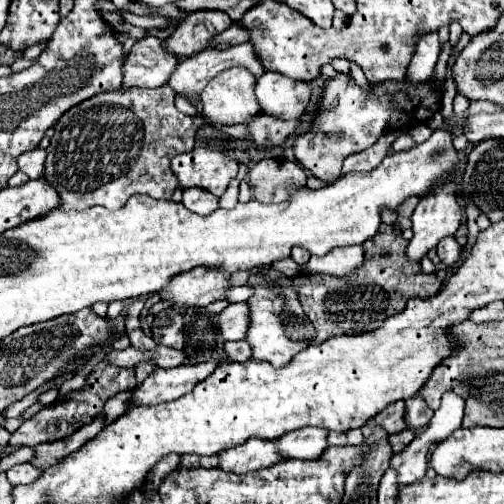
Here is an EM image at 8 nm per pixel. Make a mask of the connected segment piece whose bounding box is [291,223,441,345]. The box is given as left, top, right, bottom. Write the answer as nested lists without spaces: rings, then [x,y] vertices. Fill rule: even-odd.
[[[381,223],[377,235],[367,239],[361,247],[365,251],[365,261],[361,267],[357,267],[355,273],[347,277],[297,273],[291,279],[305,315],[317,329],[317,337],[313,341],[315,345],[335,335],[369,333],[377,329],[387,317],[401,313],[411,297],[427,299],[441,289],[441,279],[437,279],[435,273],[423,273],[419,261],[407,259],[407,241],[403,239],[399,227]],[[387,269],[393,269],[393,273],[389,273]]]

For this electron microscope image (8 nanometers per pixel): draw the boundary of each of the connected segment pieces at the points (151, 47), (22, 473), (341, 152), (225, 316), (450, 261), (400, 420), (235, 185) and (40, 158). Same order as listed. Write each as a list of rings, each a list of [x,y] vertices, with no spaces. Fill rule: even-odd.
[[[141,39],[133,45],[127,61],[123,63],[123,85],[119,91],[165,85],[177,63],[179,59],[175,59],[175,55],[163,51],[161,39]]]
[[[21,463],[7,471],[7,479],[11,485],[29,485],[29,483],[37,481],[41,477],[41,473],[43,473],[41,469],[35,469],[29,463]]]
[[[337,75],[327,81],[325,95],[311,129],[295,139],[295,157],[299,165],[311,171],[317,179],[333,183],[341,177],[343,159],[371,147],[385,129],[411,129],[429,121],[439,109],[441,93],[431,81],[419,85],[407,79],[385,81],[383,85],[373,85],[367,97],[359,85],[349,81],[349,75]]]
[[[245,301],[233,303],[223,313],[219,313],[217,319],[225,341],[241,341],[245,339],[249,327],[249,305]]]
[[[443,237],[437,245],[437,255],[443,265],[451,267],[461,259],[461,245],[455,241],[455,237]]]
[[[397,401],[393,405],[389,405],[375,421],[369,421],[361,431],[363,435],[371,433],[371,427],[375,425],[383,425],[383,429],[387,429],[389,433],[397,433],[401,429],[405,429],[405,401]]]
[[[231,181],[231,185],[227,187],[227,191],[223,193],[223,197],[219,199],[219,207],[223,209],[233,209],[237,205],[237,193],[239,193],[239,181]]]
[[[45,149],[27,151],[17,159],[19,161],[19,169],[23,173],[27,173],[29,179],[39,179],[39,177],[43,177],[43,171],[45,171],[45,157],[47,157]]]

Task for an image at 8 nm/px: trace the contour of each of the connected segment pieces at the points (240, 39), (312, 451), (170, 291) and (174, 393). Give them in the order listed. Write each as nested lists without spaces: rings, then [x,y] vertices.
[[[233,23],[227,31],[223,31],[221,35],[217,35],[213,39],[213,47],[217,47],[219,43],[227,43],[227,45],[239,45],[249,41],[249,31],[241,25],[241,23]]]
[[[307,427],[307,429],[297,429],[295,433],[287,433],[275,443],[285,457],[315,459],[329,447],[327,435],[329,435],[329,429]]]
[[[197,267],[189,273],[181,273],[179,277],[173,277],[171,283],[159,297],[163,301],[171,301],[173,307],[185,309],[185,307],[205,307],[209,303],[215,303],[227,295],[227,289],[233,285],[229,283],[231,273],[219,271],[215,267]]]
[[[205,361],[199,365],[179,365],[171,369],[153,369],[149,377],[131,393],[131,407],[157,405],[175,401],[189,393],[199,381],[209,377],[217,367],[217,361]]]

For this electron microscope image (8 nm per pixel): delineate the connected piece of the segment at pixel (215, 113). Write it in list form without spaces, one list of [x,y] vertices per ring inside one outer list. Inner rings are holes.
[[[235,67],[213,77],[201,93],[203,113],[207,121],[221,125],[245,123],[259,113],[255,97],[257,77],[249,69]]]

